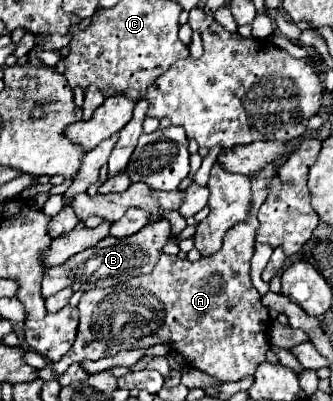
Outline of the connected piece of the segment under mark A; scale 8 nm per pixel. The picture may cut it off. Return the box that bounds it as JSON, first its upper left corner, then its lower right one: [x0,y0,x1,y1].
[39,167,277,381]

